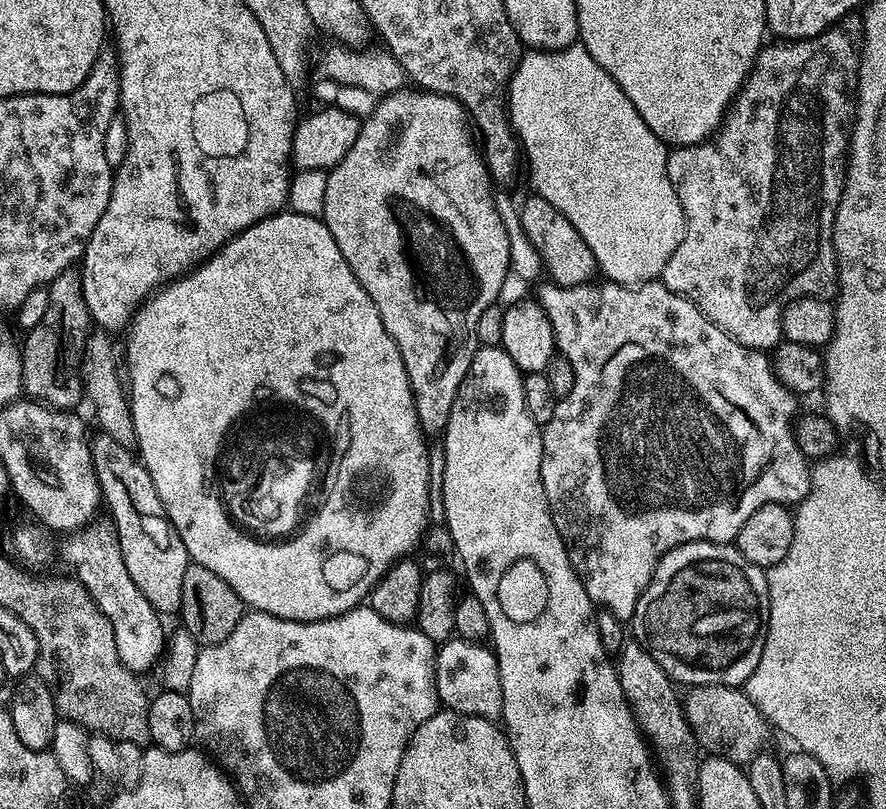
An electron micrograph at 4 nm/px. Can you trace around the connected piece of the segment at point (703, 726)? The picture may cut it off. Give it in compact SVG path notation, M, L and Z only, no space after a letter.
M693 684L685 692L688 693L682 696L684 717L705 753L744 766L761 751L766 721L744 691L721 684Z

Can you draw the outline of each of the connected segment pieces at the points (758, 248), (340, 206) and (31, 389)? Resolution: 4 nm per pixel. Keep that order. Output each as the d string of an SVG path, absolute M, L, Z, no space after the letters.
M849 14L843 16L837 24L831 24L824 32L805 40L772 42L761 47L752 69L748 71L743 86L736 94L736 99L728 105L728 110L720 121L710 142L703 144L685 144L669 151L666 170L674 190L678 194L678 202L682 202L684 215L684 237L678 242L678 250L670 254L670 262L666 262L662 282L672 292L685 296L714 326L722 329L732 340L736 340L747 348L771 350L781 343L780 315L785 306L794 298L818 296L828 298L837 291L836 283L836 251L832 241L832 227L838 210L838 202L842 194L845 177L846 157L850 151L850 137L854 127L854 97L856 79L860 69L860 47L866 42L866 20L863 15Z
M399 90L389 92L385 95L380 105L373 110L367 117L363 117L360 133L358 138L354 141L354 146L351 146L336 165L334 165L328 172L328 181L326 182L326 202L324 203L323 221L324 225L330 230L330 234L334 234L334 242L338 242L338 250L342 250L342 258L346 258L346 262L350 262L350 270L354 270L354 278L358 278L358 282L362 282L362 290L366 290L366 294L370 294L370 302L374 302L374 306L378 306L378 314L382 314L382 326L386 326L386 330L394 338L394 342L398 346L398 350L402 354L402 362L406 366L406 378L410 382L410 390L414 398L414 410L418 414L418 422L421 428L425 430L442 430L448 424L450 418L450 410L454 406L454 398L458 394L458 386L462 386L462 378L466 378L466 370L470 370L470 362L472 356L477 350L477 343L475 338L476 327L478 326L478 317L481 316L482 310L486 310L486 306L497 303L501 298L500 291L504 288L504 283L507 282L508 276L510 280L510 269L512 263L510 262L510 238L506 234L506 226L502 222L502 218L498 214L498 206L496 205L498 196L494 194L494 185L492 183L492 175L488 173L488 166L484 163L484 154L481 145L478 143L477 137L474 135L474 125L468 115L468 111L457 102L453 96L443 96L437 92L425 92L423 90Z
M67 270L58 274L47 285L48 305L46 314L38 326L27 329L22 340L22 382L23 391L31 399L48 405L49 408L75 409L76 403L85 395L81 368L84 362L84 348L94 328L90 310L84 297L84 277L79 271Z

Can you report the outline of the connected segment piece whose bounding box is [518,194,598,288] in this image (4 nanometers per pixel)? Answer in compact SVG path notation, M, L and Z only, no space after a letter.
M535 194L529 197L524 205L522 203L519 205L520 221L526 238L530 238L530 246L538 250L540 263L547 279L553 284L561 284L564 288L589 283L595 277L592 275L597 275L598 272L596 259L584 239L578 234L578 230L574 230L570 218L566 218L566 214L550 206L546 198Z

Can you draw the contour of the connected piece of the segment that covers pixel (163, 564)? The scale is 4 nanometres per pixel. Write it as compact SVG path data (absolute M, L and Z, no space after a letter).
M107 434L100 435L93 435L90 440L92 461L103 503L112 511L110 522L116 527L116 533L120 539L122 562L126 562L126 571L130 573L134 586L138 586L138 590L142 590L142 594L146 594L146 602L150 602L150 606L154 606L156 612L161 614L179 613L182 602L182 577L186 574L186 566L190 563L186 546L182 542L178 530L168 520L164 504L154 490L154 482L137 455L123 447L121 443L114 442L113 438Z

